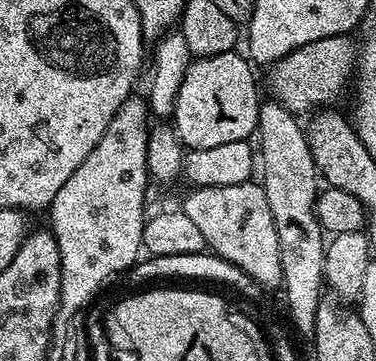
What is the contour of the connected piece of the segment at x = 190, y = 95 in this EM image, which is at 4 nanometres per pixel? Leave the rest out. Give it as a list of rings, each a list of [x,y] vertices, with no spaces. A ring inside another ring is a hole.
[[[240,52],[199,56],[184,74],[180,94],[176,94],[172,127],[187,149],[208,150],[208,146],[250,140],[257,133],[260,99],[258,84],[254,81],[255,69]]]

